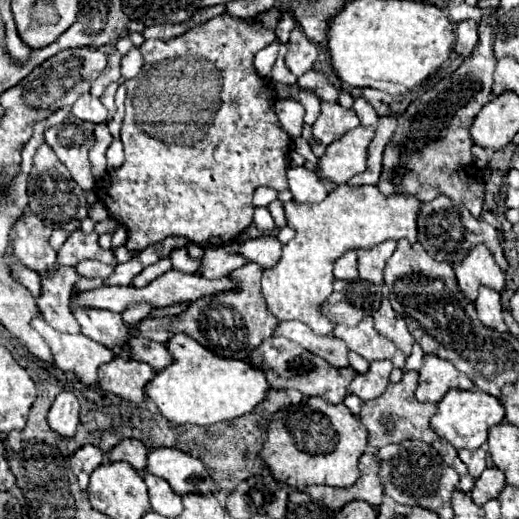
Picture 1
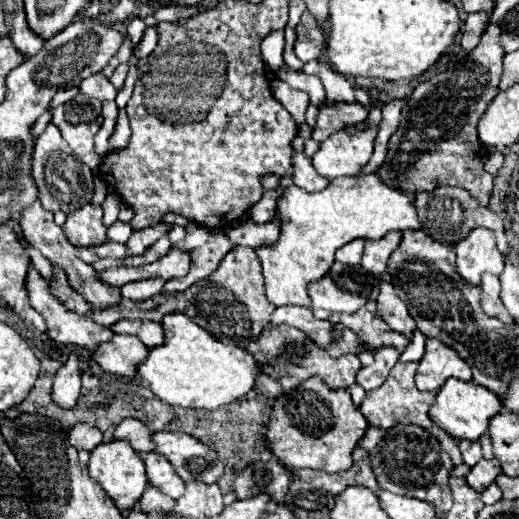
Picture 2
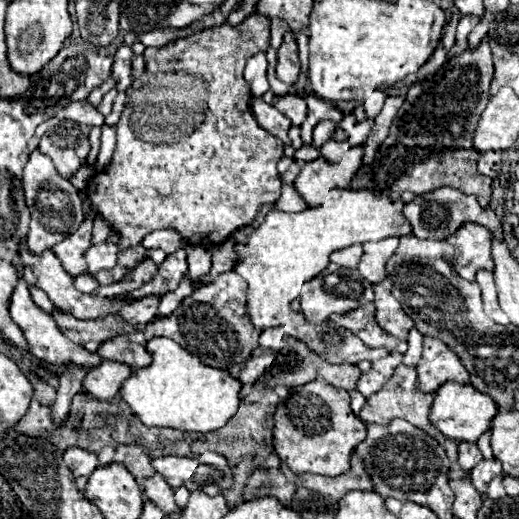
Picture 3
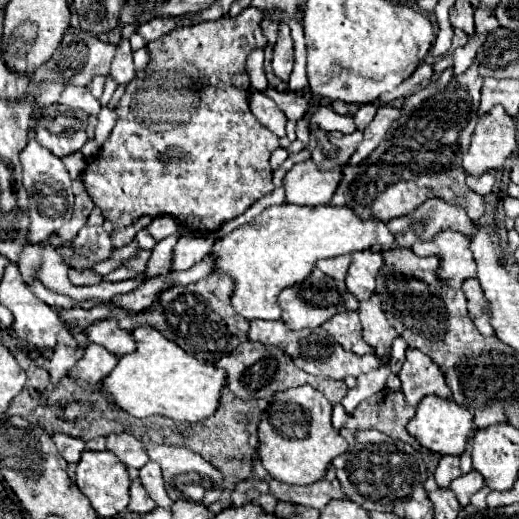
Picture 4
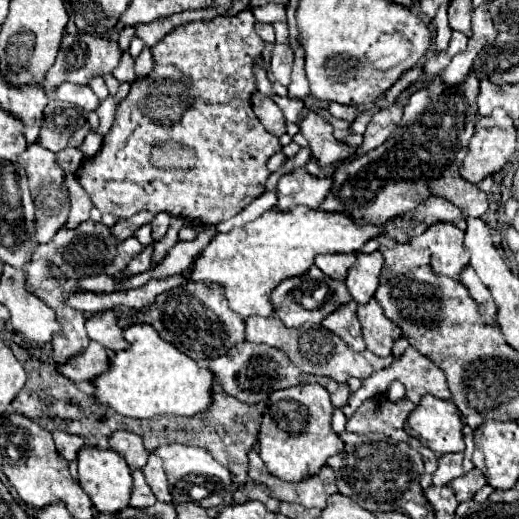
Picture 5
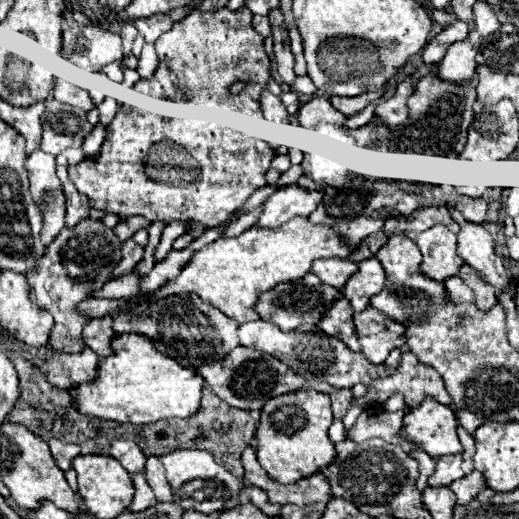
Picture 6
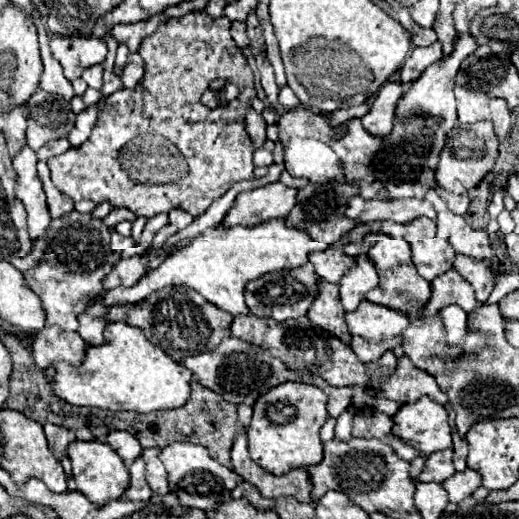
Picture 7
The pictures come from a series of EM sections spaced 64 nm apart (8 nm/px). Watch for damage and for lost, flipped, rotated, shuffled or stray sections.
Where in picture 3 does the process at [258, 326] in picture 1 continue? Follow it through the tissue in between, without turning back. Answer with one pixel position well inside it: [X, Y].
[214, 325]

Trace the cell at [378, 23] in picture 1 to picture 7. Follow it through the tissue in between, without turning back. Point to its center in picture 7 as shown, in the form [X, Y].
[338, 48]

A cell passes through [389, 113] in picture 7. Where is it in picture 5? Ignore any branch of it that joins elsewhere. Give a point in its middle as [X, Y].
[378, 132]

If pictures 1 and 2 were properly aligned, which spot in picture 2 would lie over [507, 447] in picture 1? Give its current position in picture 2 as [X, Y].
[507, 438]

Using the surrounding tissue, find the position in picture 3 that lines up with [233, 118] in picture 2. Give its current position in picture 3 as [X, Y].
[219, 142]

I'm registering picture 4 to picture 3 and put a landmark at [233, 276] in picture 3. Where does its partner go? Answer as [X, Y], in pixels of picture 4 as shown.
[226, 269]

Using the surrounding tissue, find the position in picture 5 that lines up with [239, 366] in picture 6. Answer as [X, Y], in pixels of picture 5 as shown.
[241, 359]

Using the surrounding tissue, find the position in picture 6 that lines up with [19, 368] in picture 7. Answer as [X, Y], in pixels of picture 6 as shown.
[23, 381]

